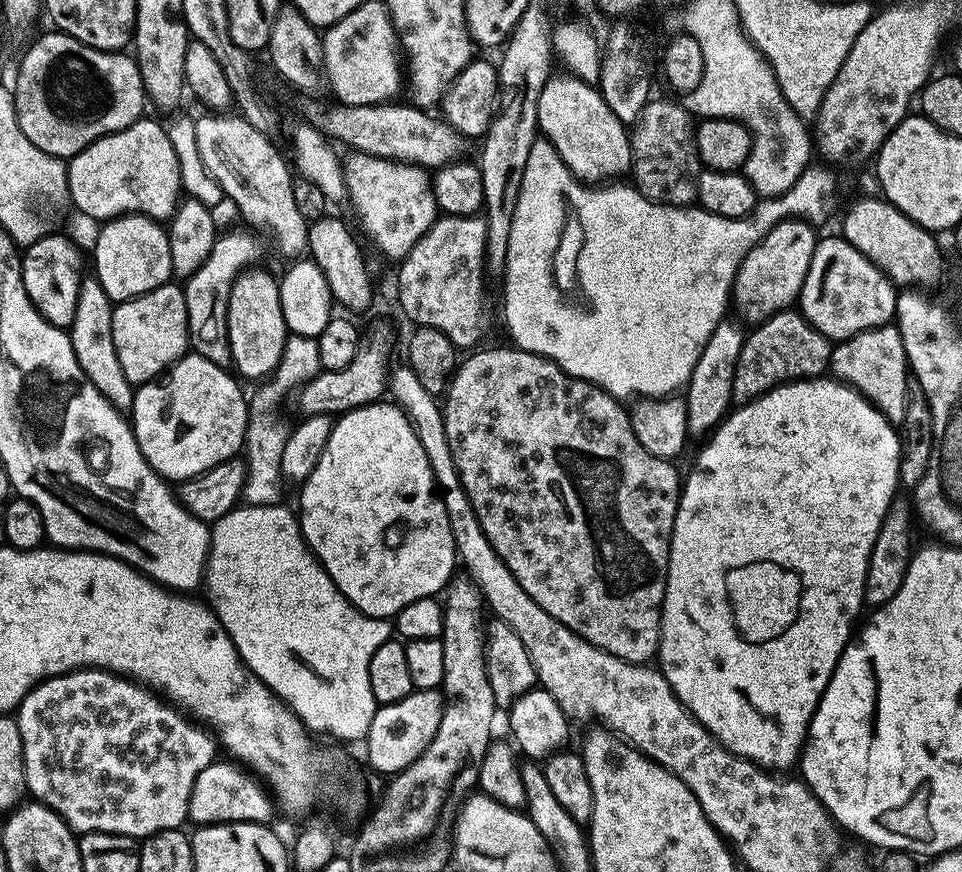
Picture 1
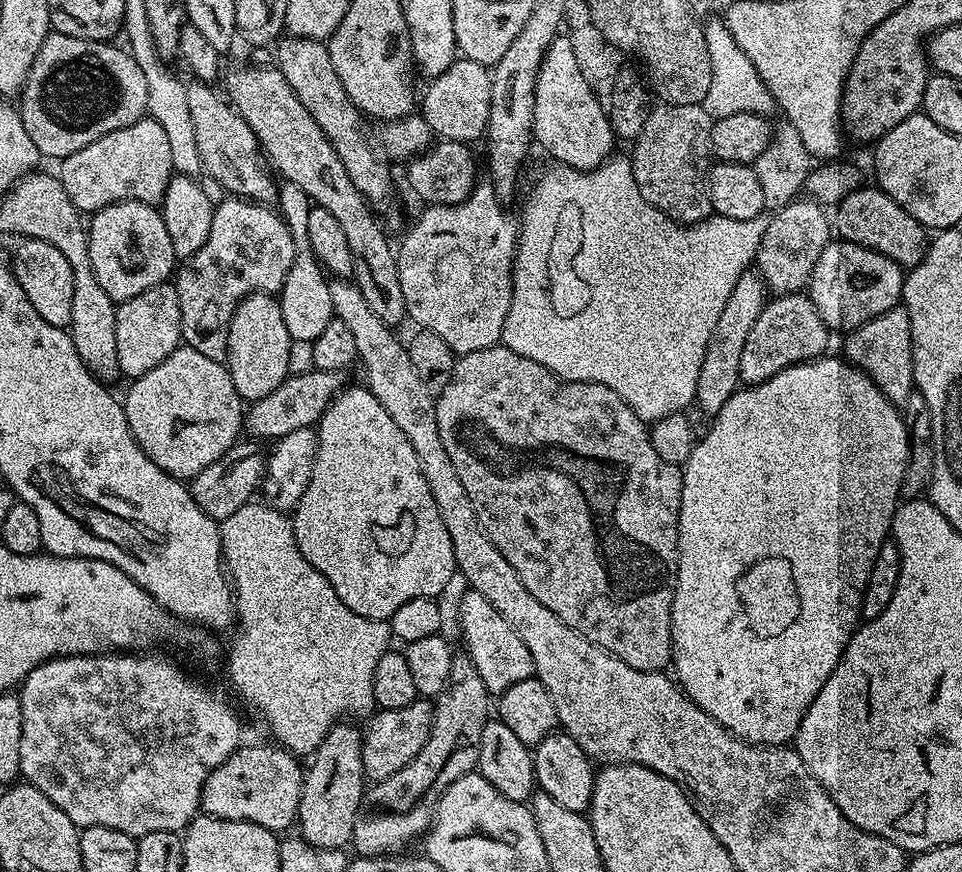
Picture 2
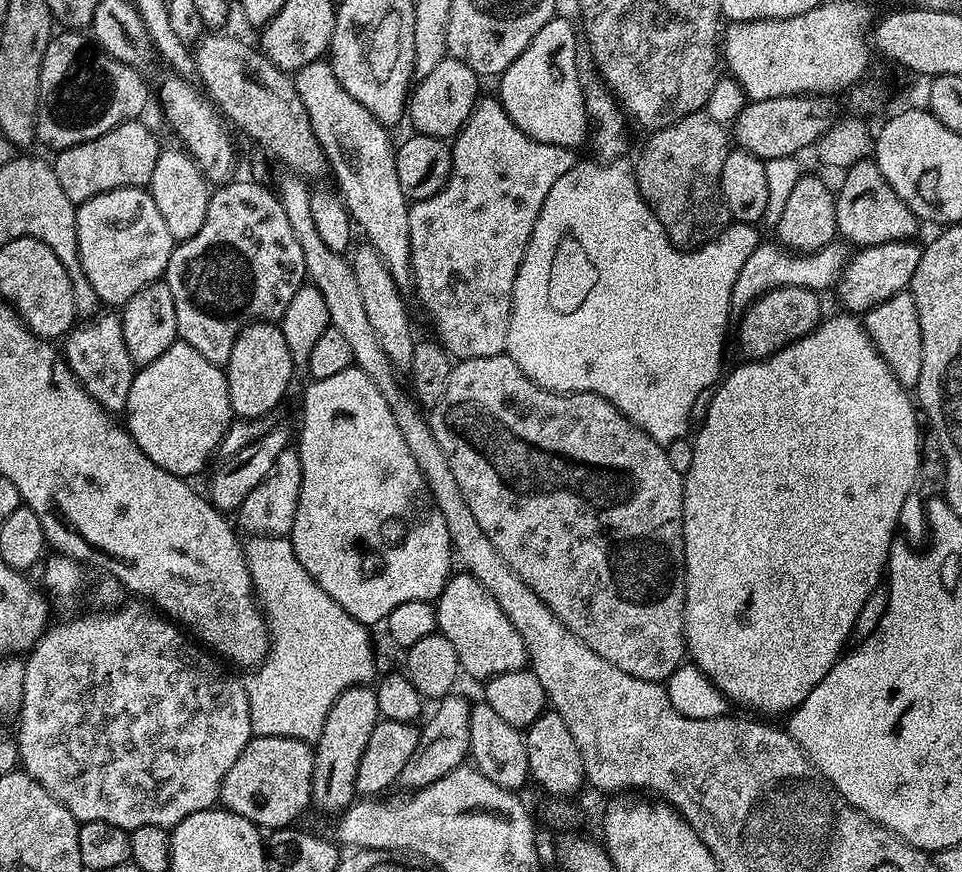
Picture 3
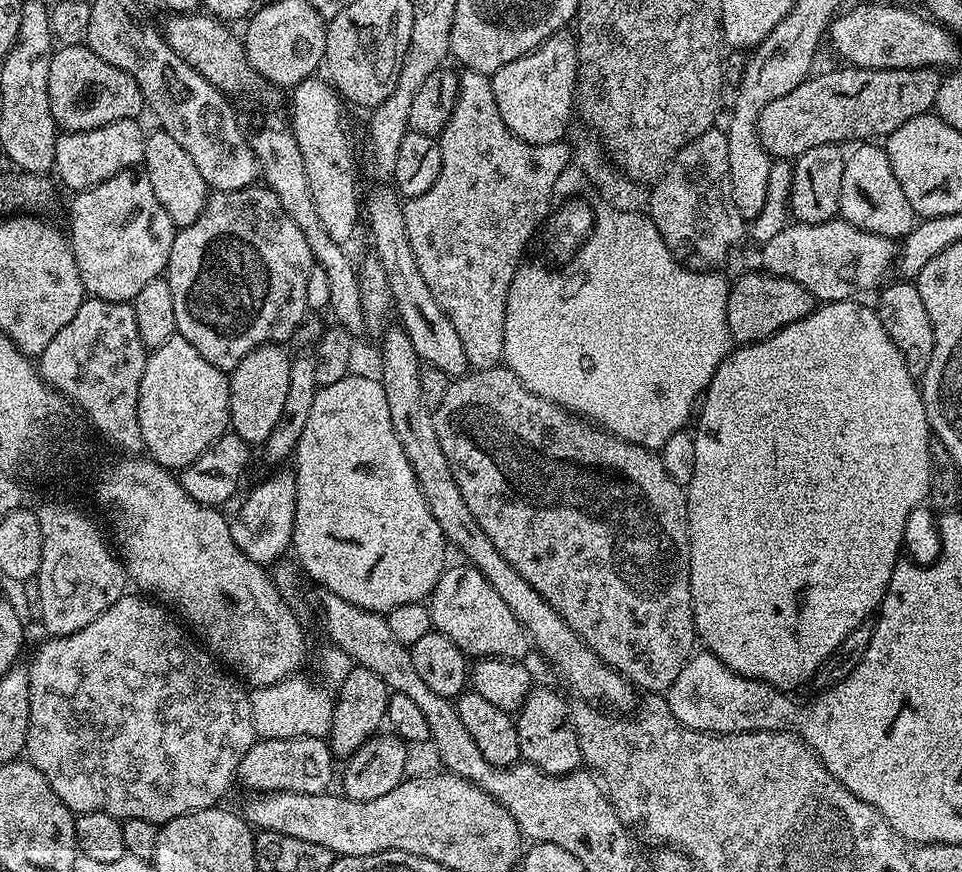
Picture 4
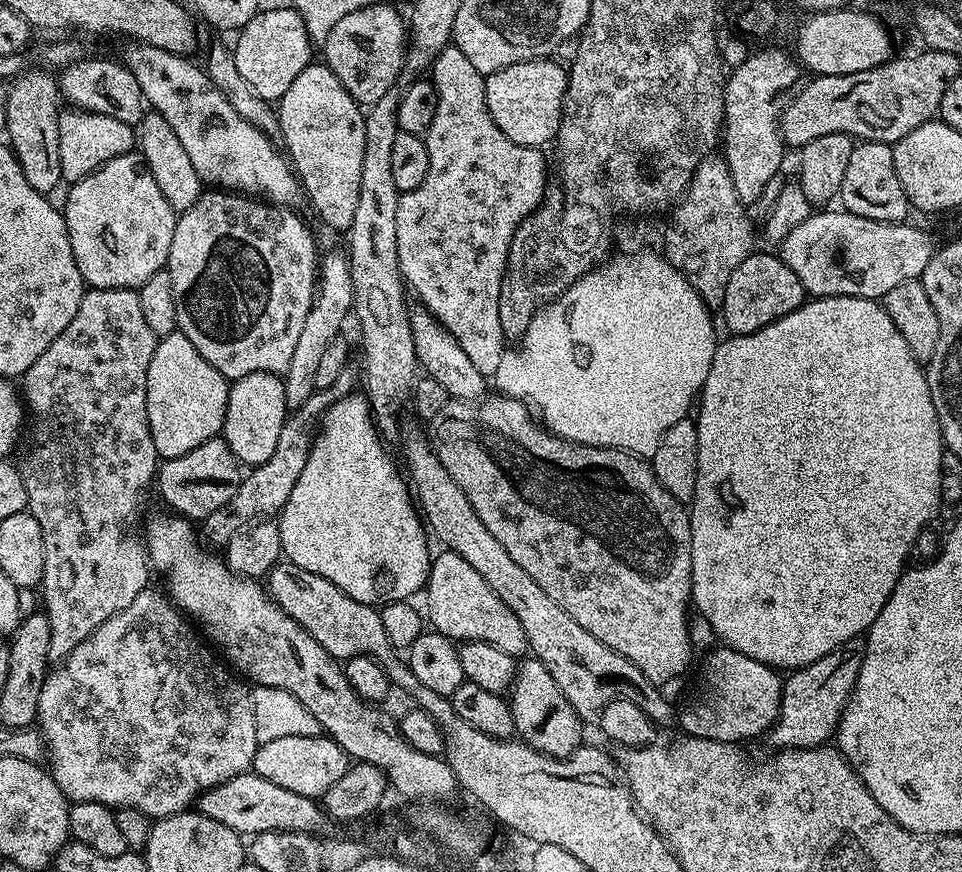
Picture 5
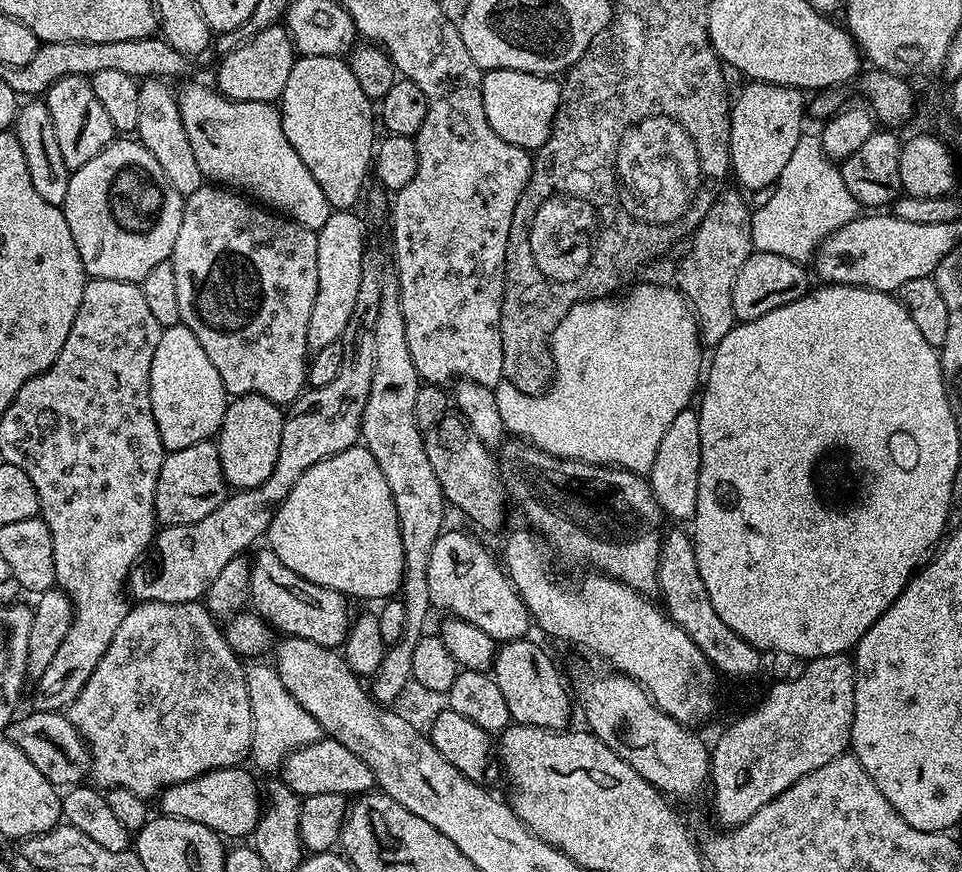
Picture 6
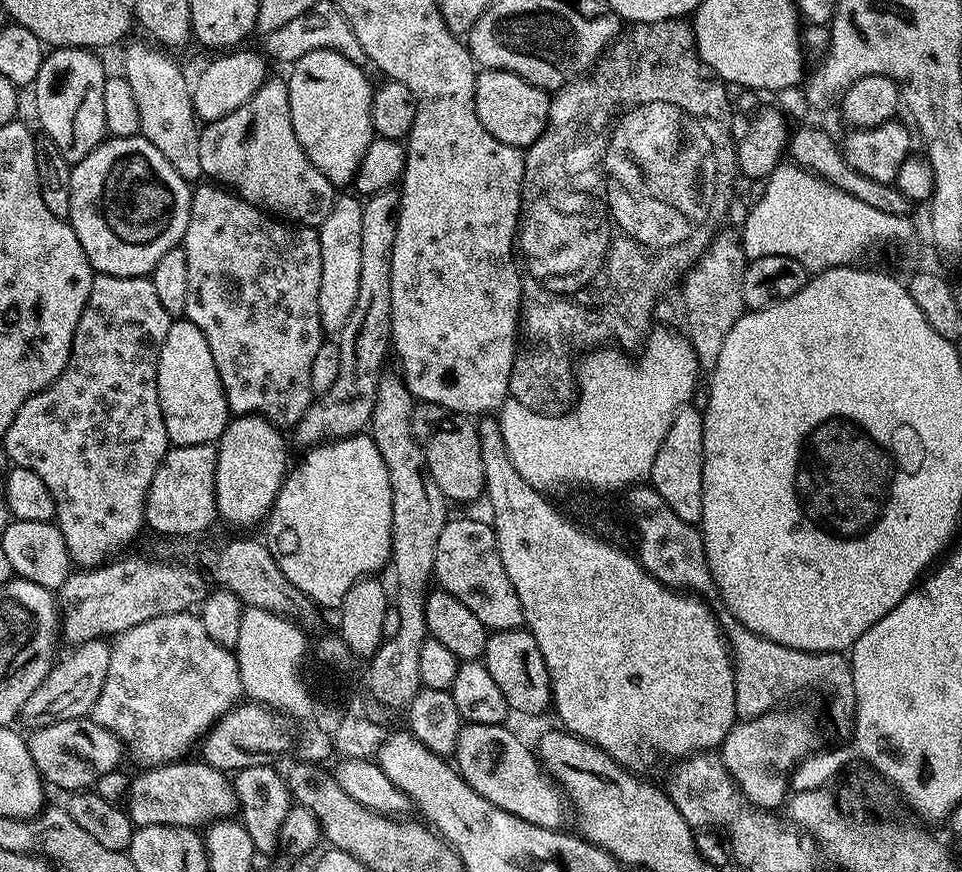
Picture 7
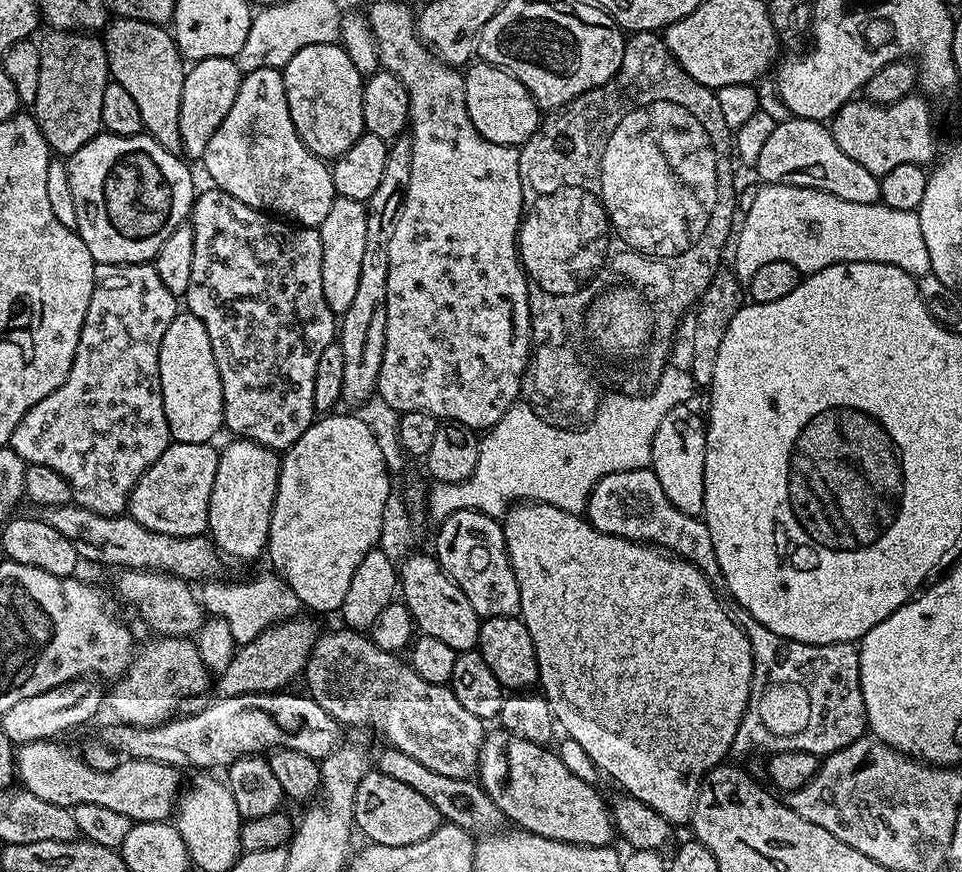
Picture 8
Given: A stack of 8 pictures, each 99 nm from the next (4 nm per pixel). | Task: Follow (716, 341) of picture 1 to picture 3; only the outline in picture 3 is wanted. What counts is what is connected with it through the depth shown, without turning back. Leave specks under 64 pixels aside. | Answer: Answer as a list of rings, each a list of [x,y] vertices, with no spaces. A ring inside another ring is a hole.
[[[840,242],[830,243],[819,252],[803,254],[793,252],[779,243],[771,243],[759,243],[750,258],[743,263],[742,270],[738,272],[732,294],[733,313],[744,313],[759,296],[775,288],[785,288],[787,284],[801,284],[802,287],[810,288],[817,294],[823,293],[823,288],[831,289],[840,279],[850,259],[849,249]]]

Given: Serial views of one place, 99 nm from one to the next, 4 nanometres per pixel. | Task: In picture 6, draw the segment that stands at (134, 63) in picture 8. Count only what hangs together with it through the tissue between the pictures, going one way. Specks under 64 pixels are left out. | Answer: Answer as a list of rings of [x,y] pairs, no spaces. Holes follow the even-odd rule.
[[[148,78],[140,84],[138,94],[138,126],[135,135],[140,143],[158,158],[158,166],[170,178],[170,186],[178,190],[185,198],[194,194],[194,190],[205,187],[202,170],[198,170],[198,161],[194,159],[194,149],[190,147],[190,138],[186,138],[186,126],[182,126],[182,114],[178,110],[177,93],[172,92],[171,83],[160,78]]]

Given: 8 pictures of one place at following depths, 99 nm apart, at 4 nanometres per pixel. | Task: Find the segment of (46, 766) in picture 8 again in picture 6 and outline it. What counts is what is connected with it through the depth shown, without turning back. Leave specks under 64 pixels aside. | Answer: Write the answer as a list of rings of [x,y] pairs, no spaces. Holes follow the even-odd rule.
[[[247,767],[219,768],[203,772],[198,778],[190,778],[186,782],[178,782],[164,789],[158,797],[159,815],[170,818],[186,818],[190,822],[198,822],[210,830],[219,832],[221,837],[251,837],[260,820],[262,800],[260,804],[260,788],[252,781]]]

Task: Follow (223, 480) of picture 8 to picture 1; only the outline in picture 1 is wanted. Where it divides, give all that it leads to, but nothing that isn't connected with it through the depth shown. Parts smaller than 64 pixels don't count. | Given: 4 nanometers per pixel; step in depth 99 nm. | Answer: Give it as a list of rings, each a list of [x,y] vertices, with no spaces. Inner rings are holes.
[[[256,267],[245,268],[232,284],[228,299],[228,341],[235,371],[245,381],[260,382],[278,366],[290,333],[283,317],[279,279]]]

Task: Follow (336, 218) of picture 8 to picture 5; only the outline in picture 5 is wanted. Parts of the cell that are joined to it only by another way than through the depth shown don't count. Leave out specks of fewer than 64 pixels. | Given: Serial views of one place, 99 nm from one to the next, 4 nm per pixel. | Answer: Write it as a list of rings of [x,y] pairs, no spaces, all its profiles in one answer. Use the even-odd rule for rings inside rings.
[[[343,251],[323,253],[318,264],[318,279],[316,281],[316,297],[312,300],[310,314],[306,314],[306,323],[290,358],[290,366],[282,374],[284,389],[288,395],[288,407],[295,410],[301,408],[308,398],[318,391],[314,377],[319,366],[322,354],[330,342],[341,335],[343,326],[354,312],[352,299],[354,298],[354,282],[350,278],[350,262]]]

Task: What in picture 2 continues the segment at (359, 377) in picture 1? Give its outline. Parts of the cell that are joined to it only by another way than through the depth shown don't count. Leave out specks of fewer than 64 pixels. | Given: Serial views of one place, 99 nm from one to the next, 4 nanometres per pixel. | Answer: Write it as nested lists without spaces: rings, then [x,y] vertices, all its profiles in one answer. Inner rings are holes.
[[[315,370],[289,375],[288,379],[283,380],[277,388],[270,390],[266,398],[258,398],[247,405],[243,431],[247,435],[249,432],[252,435],[249,437],[257,441],[264,442],[264,439],[268,439],[269,442],[275,442],[299,428],[319,425],[324,417],[324,411],[332,405],[333,400],[345,387],[344,379],[346,376],[342,372],[317,372]]]

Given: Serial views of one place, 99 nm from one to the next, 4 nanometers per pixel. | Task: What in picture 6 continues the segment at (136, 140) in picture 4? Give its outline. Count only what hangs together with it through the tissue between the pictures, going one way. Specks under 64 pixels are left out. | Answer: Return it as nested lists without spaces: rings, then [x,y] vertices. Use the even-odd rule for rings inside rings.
[[[67,76],[48,87],[46,103],[50,118],[54,118],[54,134],[58,138],[58,147],[62,149],[62,158],[69,170],[86,166],[90,158],[98,158],[102,150],[111,144],[117,135],[115,126],[110,122],[110,114],[98,102],[94,94],[91,79],[83,76]]]

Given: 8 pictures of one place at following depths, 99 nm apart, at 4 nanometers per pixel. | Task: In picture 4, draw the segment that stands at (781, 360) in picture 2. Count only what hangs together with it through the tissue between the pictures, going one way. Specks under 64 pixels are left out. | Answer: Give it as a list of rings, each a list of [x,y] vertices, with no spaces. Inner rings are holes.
[[[757,270],[731,281],[726,302],[726,322],[737,345],[757,344],[759,340],[770,338],[778,330],[806,318],[817,304],[816,297],[806,290],[806,286],[790,278]]]

